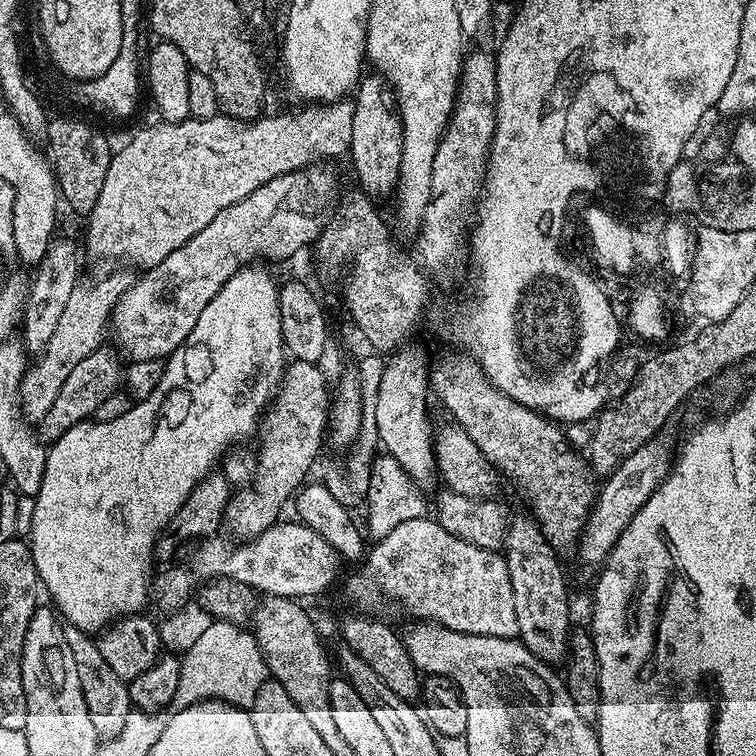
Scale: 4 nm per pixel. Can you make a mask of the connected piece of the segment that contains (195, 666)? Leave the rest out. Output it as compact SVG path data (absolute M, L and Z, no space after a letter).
M214 620L206 628L205 633L194 642L194 645L190 646L190 650L182 654L178 689L175 690L175 696L181 707L200 700L217 699L246 710L252 706L255 694L268 677L268 666L253 633L239 624Z

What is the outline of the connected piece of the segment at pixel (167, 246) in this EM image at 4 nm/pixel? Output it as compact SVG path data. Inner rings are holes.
M345 98L324 102L319 105L317 112L296 112L293 116L267 116L261 115L259 118L249 122L247 120L237 120L227 114L219 114L205 120L186 119L182 122L155 122L149 128L140 128L121 148L115 149L110 166L106 170L106 182L102 182L102 190L98 194L98 202L94 202L91 212L87 213L88 229L84 232L84 244L88 247L88 256L92 260L125 260L128 264L137 264L140 270L157 268L178 246L190 242L198 230L206 230L226 206L234 206L234 202L242 202L246 194L254 194L258 186L270 182L270 178L278 178L287 172L296 172L299 168L307 168L309 164L319 161L320 156L344 156L350 153L350 133L354 130L354 110L353 101Z

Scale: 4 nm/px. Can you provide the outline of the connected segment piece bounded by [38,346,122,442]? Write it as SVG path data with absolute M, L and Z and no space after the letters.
M101 346L86 358L82 358L82 362L78 362L78 366L74 366L74 370L67 375L62 390L58 390L58 398L54 398L54 406L50 406L50 410L46 410L46 414L38 422L38 435L41 440L51 442L66 430L70 430L70 426L91 421L102 401L118 392L122 384L121 357L115 351L107 352L106 348Z

